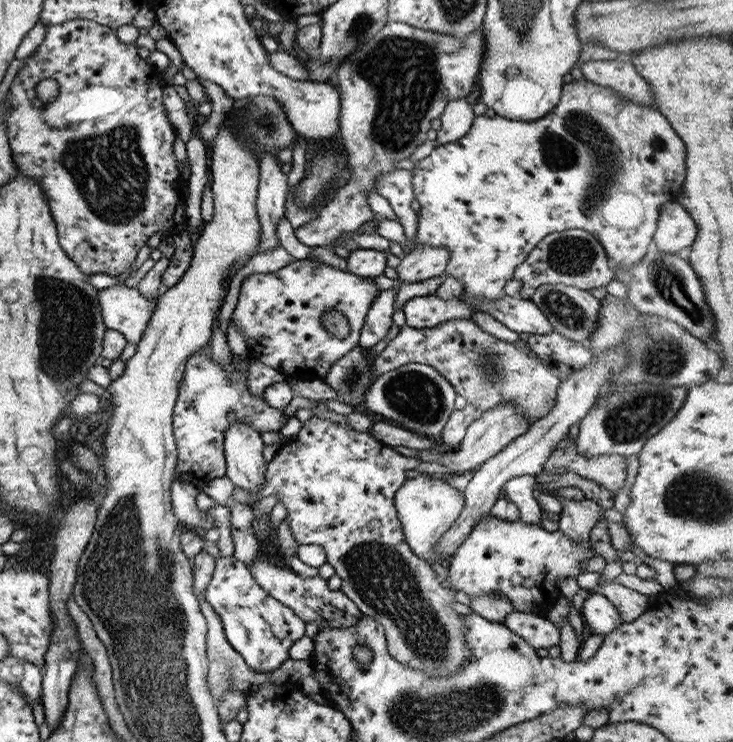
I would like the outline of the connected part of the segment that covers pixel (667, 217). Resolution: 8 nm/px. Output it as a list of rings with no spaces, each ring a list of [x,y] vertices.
[[[675,201],[665,202],[659,211],[652,241],[665,254],[685,254],[696,235],[696,224]]]

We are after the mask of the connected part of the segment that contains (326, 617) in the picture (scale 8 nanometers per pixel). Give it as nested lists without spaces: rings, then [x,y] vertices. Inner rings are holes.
[[[265,559],[249,564],[247,569],[261,589],[271,598],[275,598],[277,602],[287,606],[304,624],[315,623],[319,629],[352,627],[362,616],[355,604],[345,597],[345,594],[340,590],[329,590],[326,581],[319,576],[304,578],[292,570],[276,567]]]

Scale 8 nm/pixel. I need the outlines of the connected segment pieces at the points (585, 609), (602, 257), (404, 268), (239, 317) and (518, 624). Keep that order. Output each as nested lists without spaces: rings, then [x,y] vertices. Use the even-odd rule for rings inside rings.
[[[591,592],[581,606],[580,616],[589,626],[591,635],[607,636],[612,630],[622,623],[617,610],[611,606],[611,602],[601,596],[602,594]]]
[[[571,229],[544,236],[524,261],[515,267],[513,278],[522,284],[522,298],[529,300],[533,290],[542,284],[561,283],[587,292],[592,288],[604,287],[607,281],[614,278],[614,271],[609,266],[606,252],[592,234],[581,229]]]
[[[415,244],[411,252],[401,256],[394,269],[400,282],[421,282],[443,273],[448,261],[448,250],[440,246]]]
[[[309,258],[293,261],[274,272],[247,275],[241,281],[230,318],[245,337],[248,358],[257,358],[297,381],[322,380],[336,358],[358,345],[367,309],[380,291],[370,279]],[[328,310],[336,310],[347,319],[349,334],[345,338],[339,340],[325,332],[322,316]]]
[[[512,611],[501,623],[534,649],[549,649],[557,645],[560,639],[558,628],[544,615]]]

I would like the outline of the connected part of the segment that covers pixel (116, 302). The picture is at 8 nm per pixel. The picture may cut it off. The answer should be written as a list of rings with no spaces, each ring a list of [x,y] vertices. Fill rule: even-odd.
[[[113,285],[97,291],[103,324],[123,334],[126,343],[136,346],[145,332],[156,298],[141,296],[135,287]]]

